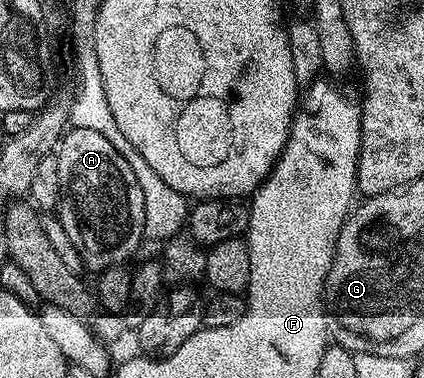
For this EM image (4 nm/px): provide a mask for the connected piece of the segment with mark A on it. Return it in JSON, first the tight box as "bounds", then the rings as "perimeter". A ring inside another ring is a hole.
{"bounds":[57,128,145,272],"perimeter":[[[71,128],[59,139],[57,147],[59,159],[59,184],[65,195],[65,202],[75,209],[79,217],[79,227],[73,230],[73,239],[78,247],[79,256],[83,265],[89,271],[102,272],[111,267],[122,267],[127,257],[139,246],[139,241],[144,241],[143,225],[145,224],[145,198],[141,196],[141,184],[137,184],[137,176],[133,176],[133,168],[101,136],[101,132],[93,132],[89,128]]]}

